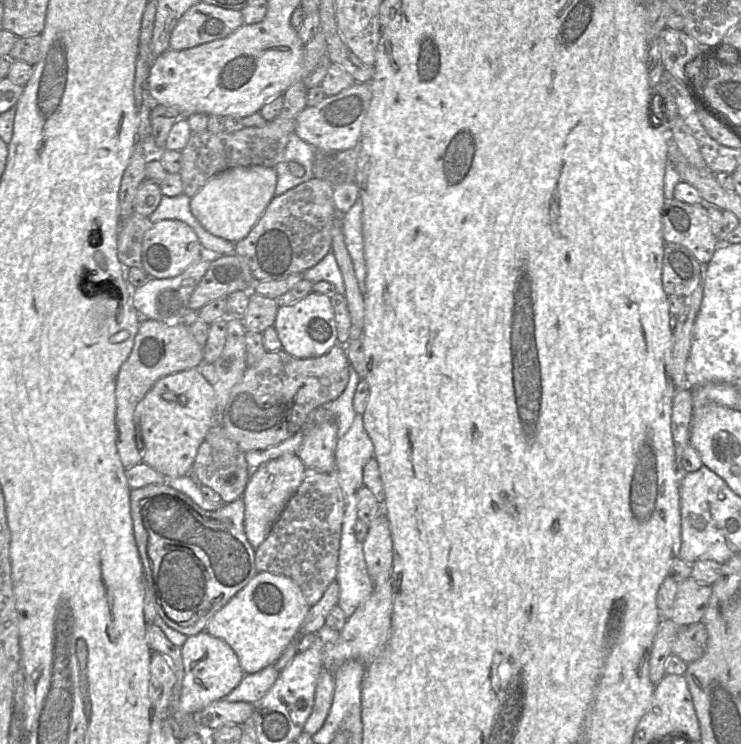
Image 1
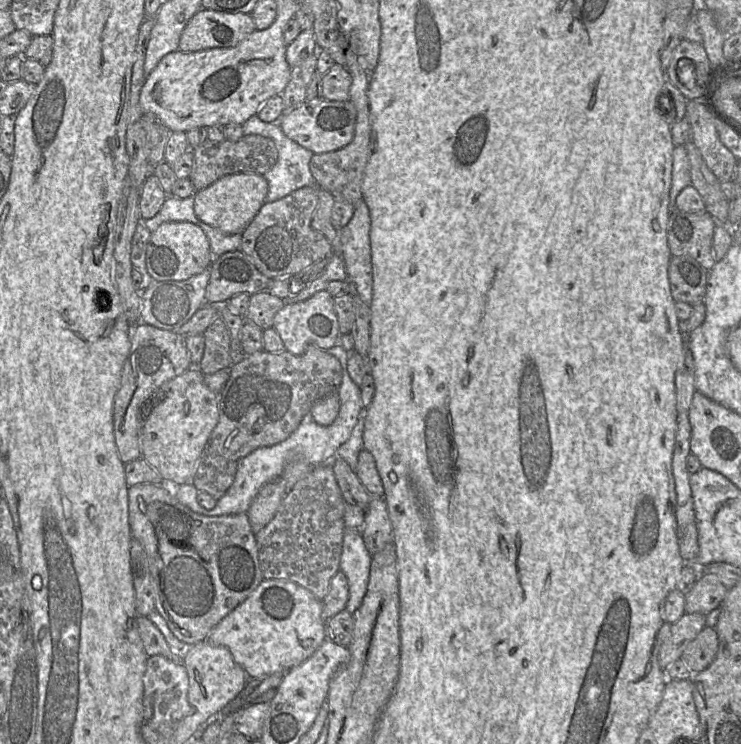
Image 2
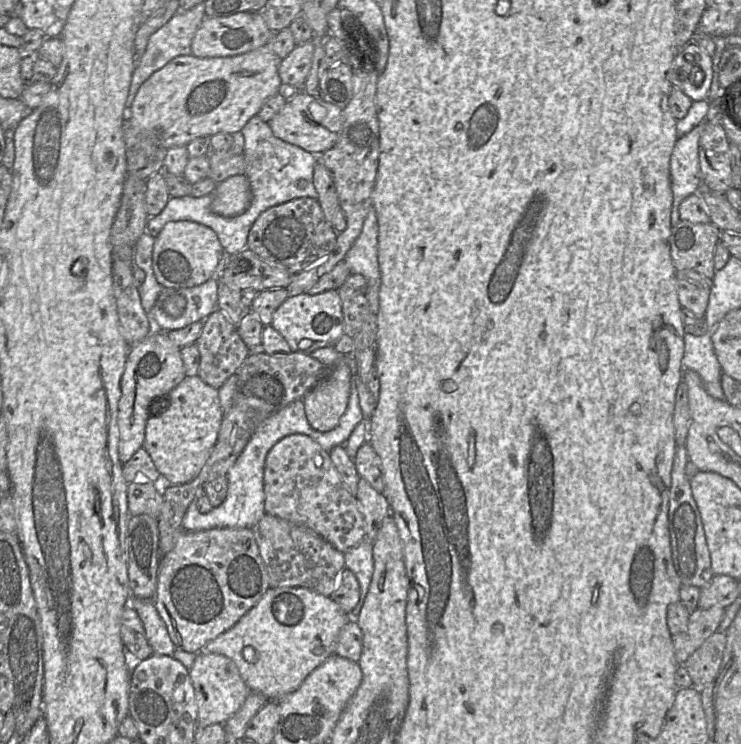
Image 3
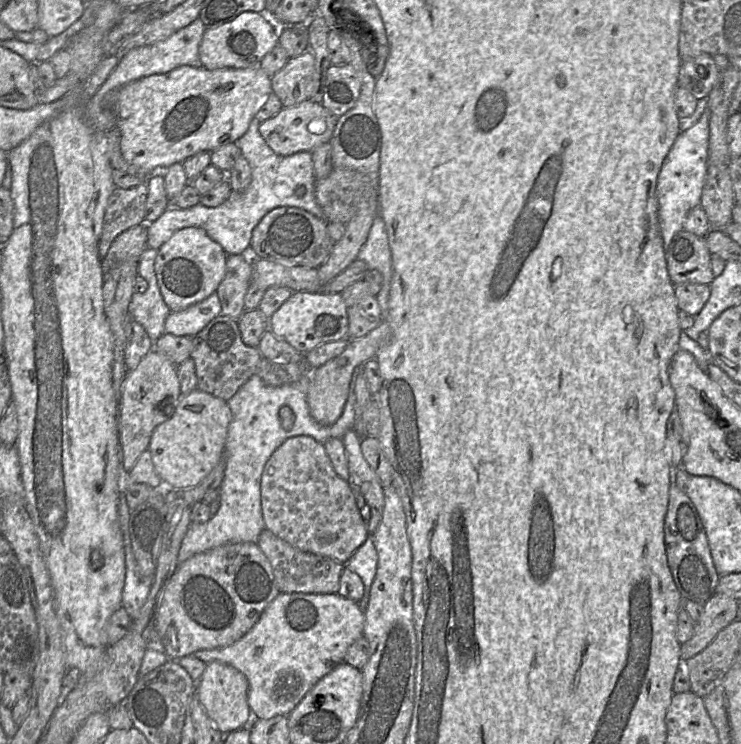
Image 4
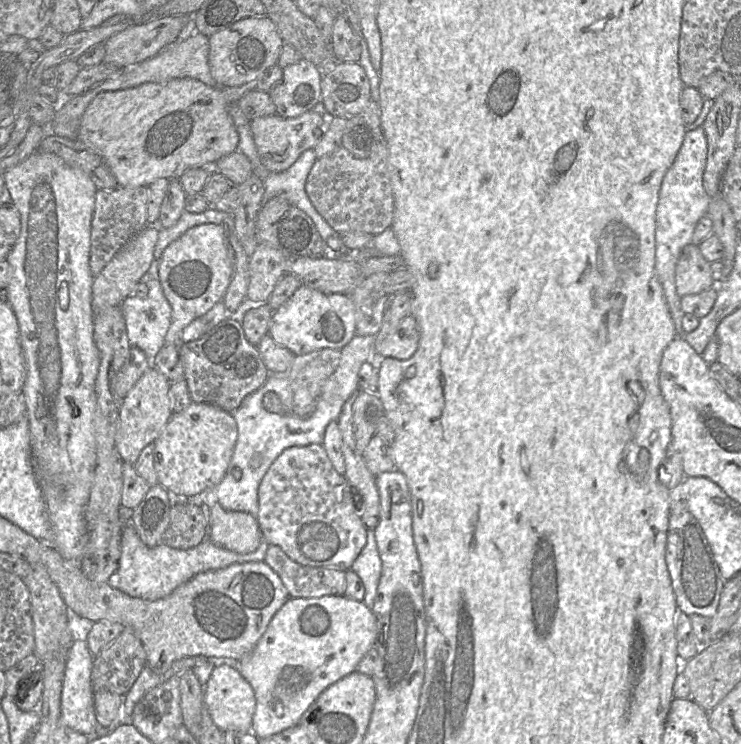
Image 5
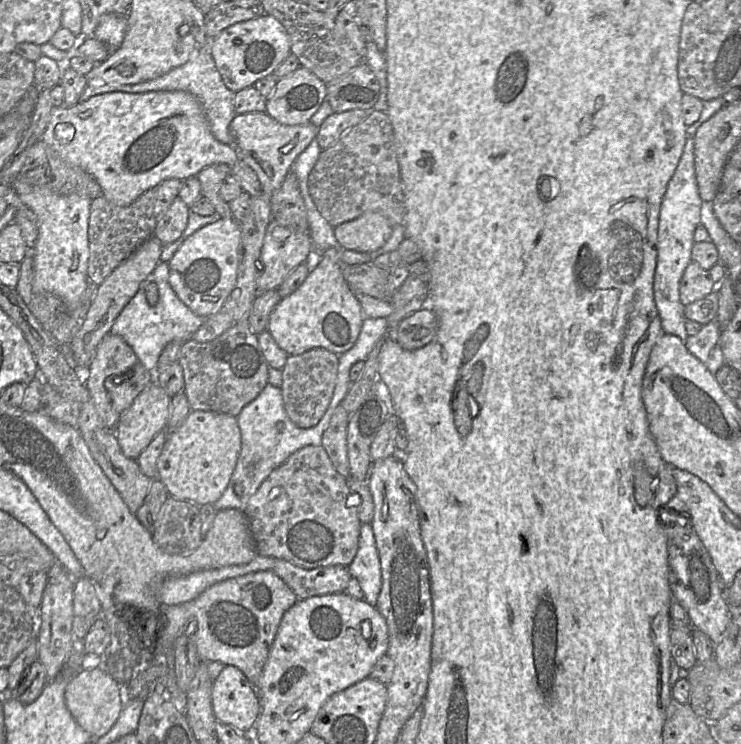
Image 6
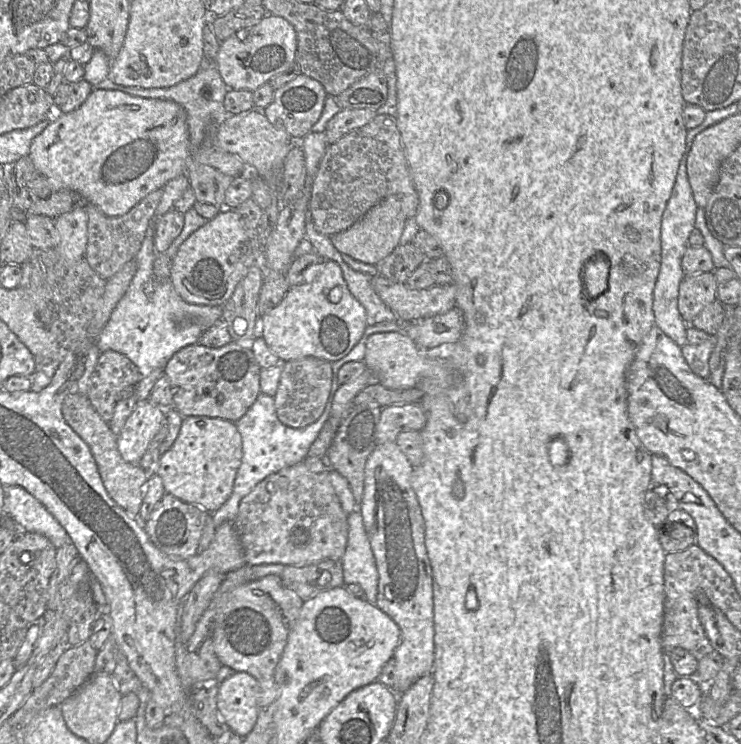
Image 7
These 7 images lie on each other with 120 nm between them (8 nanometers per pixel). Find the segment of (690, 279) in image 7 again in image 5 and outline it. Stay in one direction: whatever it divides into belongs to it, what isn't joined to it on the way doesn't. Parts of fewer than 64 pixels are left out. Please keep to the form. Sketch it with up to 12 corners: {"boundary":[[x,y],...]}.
{"boundary":[[698,245],[682,249],[675,268],[679,297],[714,287]]}

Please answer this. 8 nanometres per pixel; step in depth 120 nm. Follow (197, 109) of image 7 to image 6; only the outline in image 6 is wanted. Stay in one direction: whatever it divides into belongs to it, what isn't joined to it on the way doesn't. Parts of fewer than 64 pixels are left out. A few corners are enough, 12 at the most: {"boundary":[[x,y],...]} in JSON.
{"boundary":[[208,48],[185,64],[137,84],[87,86],[79,102],[108,92],[186,91],[203,108],[213,136],[234,146],[235,92]]}

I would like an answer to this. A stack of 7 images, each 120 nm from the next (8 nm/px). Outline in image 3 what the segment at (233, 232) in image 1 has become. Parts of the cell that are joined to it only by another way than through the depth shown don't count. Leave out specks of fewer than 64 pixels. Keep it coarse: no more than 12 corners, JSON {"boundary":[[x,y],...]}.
{"boundary":[[244,174],[217,183],[210,210],[242,214],[251,201]]}

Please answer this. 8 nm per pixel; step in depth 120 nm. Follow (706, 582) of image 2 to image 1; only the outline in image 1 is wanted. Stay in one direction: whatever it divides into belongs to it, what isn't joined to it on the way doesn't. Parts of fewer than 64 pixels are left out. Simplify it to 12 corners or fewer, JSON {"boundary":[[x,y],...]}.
{"boundary":[[688,578],[677,585],[662,618],[678,626],[702,620],[712,585]]}

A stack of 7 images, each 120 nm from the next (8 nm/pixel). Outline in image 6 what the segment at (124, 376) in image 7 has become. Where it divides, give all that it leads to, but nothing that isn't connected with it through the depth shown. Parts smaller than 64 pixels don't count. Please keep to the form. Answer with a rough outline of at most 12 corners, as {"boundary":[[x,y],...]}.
{"boundary":[[109,332],[85,371],[84,383],[103,425],[111,430],[113,409],[106,379],[137,364],[133,349]]}

